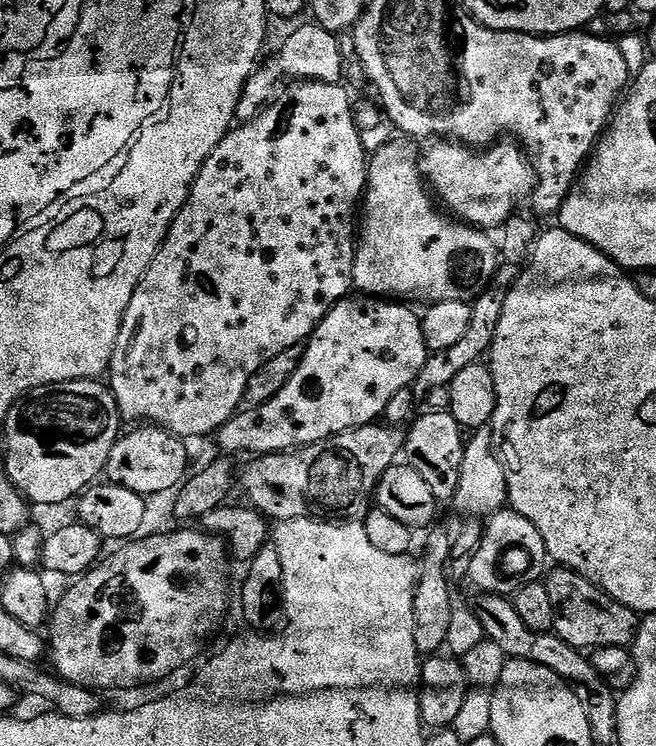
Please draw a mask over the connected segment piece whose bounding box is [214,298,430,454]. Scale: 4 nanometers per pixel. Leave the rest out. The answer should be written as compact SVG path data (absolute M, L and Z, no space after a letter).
M345 298L341 300L339 304L335 304L335 306L325 314L322 323L318 325L316 331L308 337L306 347L303 349L300 358L300 364L294 370L290 382L286 382L286 386L282 386L282 390L278 390L278 394L274 398L270 398L270 402L266 402L257 408L237 411L236 415L231 416L229 420L220 427L219 432L215 433L214 440L220 443L220 448L224 451L221 453L256 452L252 454L271 454L274 452L287 452L293 448L305 448L307 444L316 444L319 440L337 436L351 428L361 428L367 424L379 421L384 415L390 398L394 398L394 394L398 394L398 390L412 388L413 385L415 385L416 378L419 376L422 366L426 366L430 355L426 342L424 341L424 326L421 317L419 315L415 316L415 314L404 305L407 304L404 302L393 302L388 298L352 299L353 298Z

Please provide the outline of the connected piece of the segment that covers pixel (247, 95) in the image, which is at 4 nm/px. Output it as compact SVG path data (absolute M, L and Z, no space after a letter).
M315 22L297 23L292 33L280 44L280 49L273 54L272 60L265 59L244 82L244 89L236 107L236 120L243 122L252 120L265 104L273 99L278 85L276 80L299 82L301 80L317 80L323 84L340 84L344 76L344 48L340 45L341 37L337 33L326 30Z

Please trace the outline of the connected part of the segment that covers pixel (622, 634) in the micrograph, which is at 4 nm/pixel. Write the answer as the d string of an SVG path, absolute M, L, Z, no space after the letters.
M556 566L547 573L546 583L550 603L554 606L554 631L570 646L581 650L595 650L606 646L628 648L636 638L638 613L610 598L578 573Z

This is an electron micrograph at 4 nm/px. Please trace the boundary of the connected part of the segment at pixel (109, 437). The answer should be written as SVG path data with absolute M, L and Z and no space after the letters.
M96 378L67 380L30 390L10 406L2 424L3 471L33 505L64 504L79 497L99 477L96 475L107 469L110 450L122 432L120 411L112 393Z

